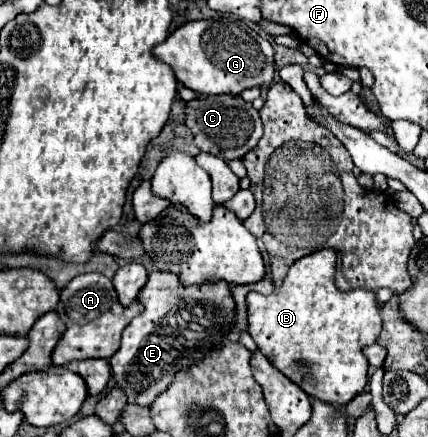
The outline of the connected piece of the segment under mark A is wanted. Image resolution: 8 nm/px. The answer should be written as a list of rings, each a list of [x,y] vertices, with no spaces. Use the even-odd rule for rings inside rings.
[[[82,274],[76,276],[62,292],[58,302],[58,316],[64,322],[66,330],[58,342],[58,346],[52,352],[52,364],[54,366],[66,366],[74,360],[88,360],[88,358],[110,358],[118,346],[120,336],[124,328],[142,312],[144,306],[140,302],[132,302],[130,306],[122,306],[118,302],[116,290],[112,286],[112,280],[102,274]]]

